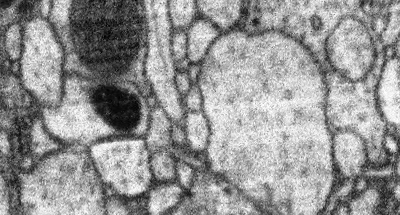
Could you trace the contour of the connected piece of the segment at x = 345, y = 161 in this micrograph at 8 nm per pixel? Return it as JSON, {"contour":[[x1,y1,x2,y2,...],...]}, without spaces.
{"contour":[[336,129,332,140,336,170,344,178,362,174,369,163,363,139,347,129]]}

